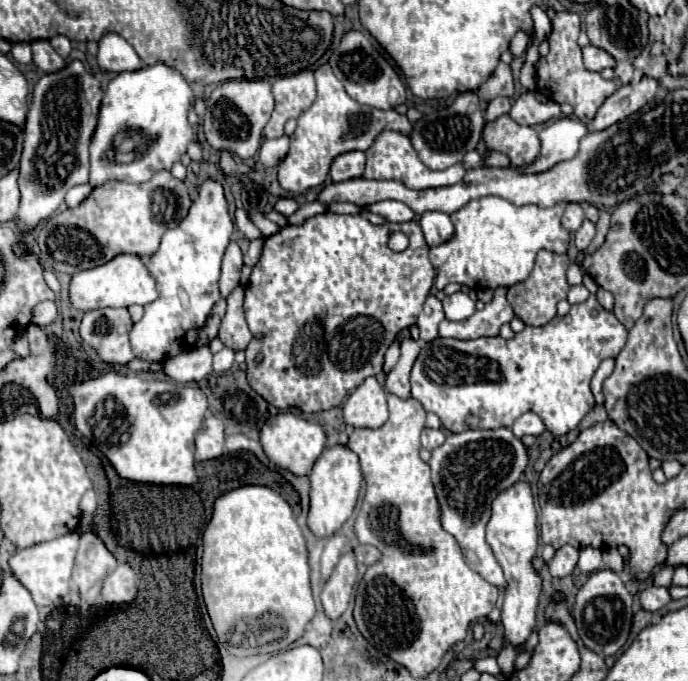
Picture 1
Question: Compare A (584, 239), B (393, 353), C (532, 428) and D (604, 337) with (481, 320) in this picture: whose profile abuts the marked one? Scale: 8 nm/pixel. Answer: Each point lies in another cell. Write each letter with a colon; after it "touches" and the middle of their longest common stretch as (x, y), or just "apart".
A: apart
B: apart
C: apart
D: touches (467, 339)

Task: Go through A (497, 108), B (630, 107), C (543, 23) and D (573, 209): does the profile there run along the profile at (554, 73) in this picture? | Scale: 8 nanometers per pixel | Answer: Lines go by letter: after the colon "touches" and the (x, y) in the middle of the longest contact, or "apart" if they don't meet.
A: apart
B: touches (601, 104)
C: touches (550, 27)
D: apart

